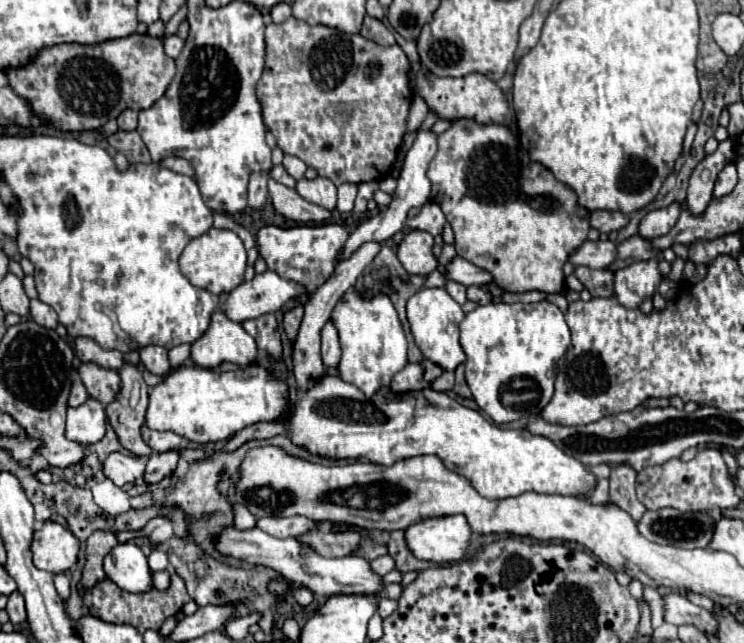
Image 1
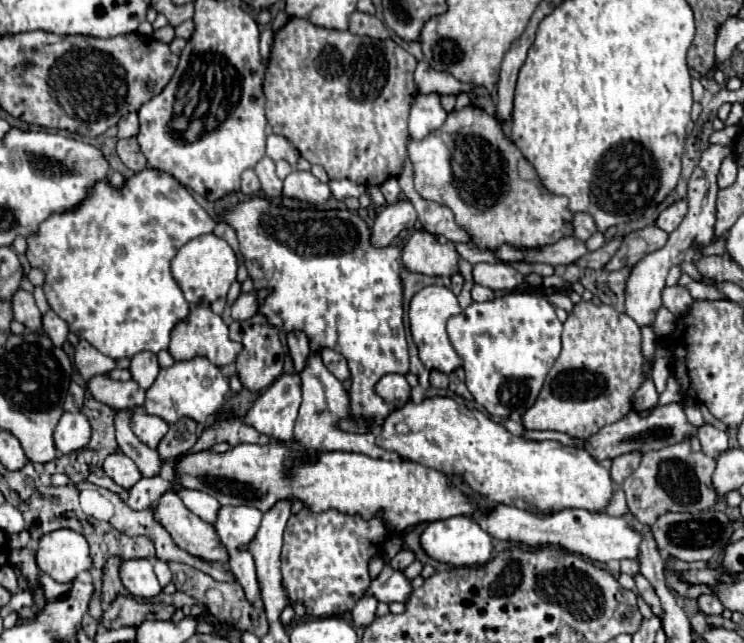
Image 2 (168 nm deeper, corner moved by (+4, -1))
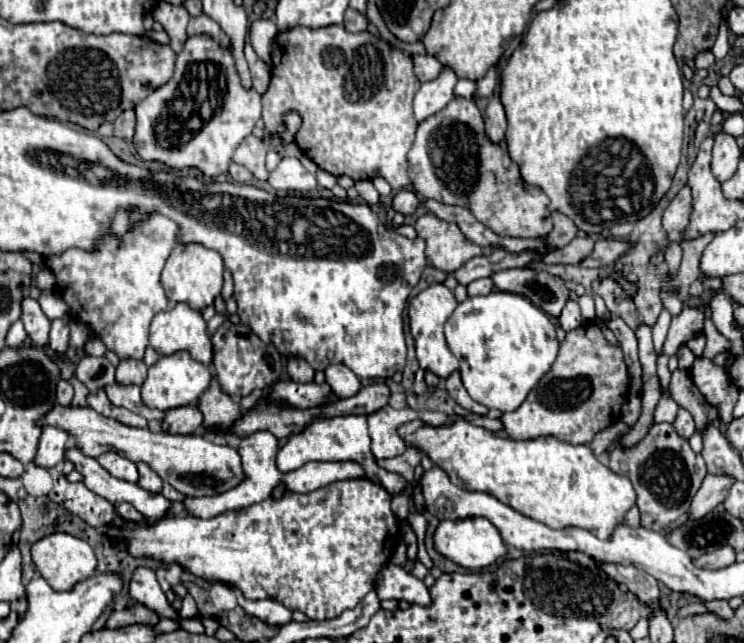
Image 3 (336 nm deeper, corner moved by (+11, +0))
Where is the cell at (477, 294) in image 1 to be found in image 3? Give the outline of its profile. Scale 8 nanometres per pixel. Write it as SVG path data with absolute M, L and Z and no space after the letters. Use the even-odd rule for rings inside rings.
M476 279L468 285L468 297L476 297L476 295L488 295L494 289L492 279Z

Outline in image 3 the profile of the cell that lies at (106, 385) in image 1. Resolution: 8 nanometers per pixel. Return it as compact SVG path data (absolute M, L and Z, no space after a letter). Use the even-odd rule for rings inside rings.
M112 383L112 385L106 385L104 387L108 399L112 405L116 407L124 407L132 413L138 413L142 417L146 417L148 421L152 419L162 419L164 413L160 413L158 409L148 409L142 399L140 399L140 387L138 385L120 385L120 383Z

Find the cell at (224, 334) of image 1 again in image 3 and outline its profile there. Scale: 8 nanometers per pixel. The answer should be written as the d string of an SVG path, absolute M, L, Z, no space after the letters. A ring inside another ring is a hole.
M176 303L164 313L158 313L150 325L150 345L158 355L172 355L176 351L188 351L196 361L210 365L214 357L214 345L208 335L208 321L202 317L200 311L188 307L186 303Z

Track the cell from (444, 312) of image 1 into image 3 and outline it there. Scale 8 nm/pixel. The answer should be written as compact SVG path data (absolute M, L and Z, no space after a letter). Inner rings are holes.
M434 283L428 289L420 291L408 305L408 317L410 317L410 333L414 337L414 347L416 347L416 359L424 371L432 371L438 377L448 377L452 371L458 369L458 359L452 355L452 351L446 345L444 339L444 321L454 313L456 309L456 299L448 287L442 283Z

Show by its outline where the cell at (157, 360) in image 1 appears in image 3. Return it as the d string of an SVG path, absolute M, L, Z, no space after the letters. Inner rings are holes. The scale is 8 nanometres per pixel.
M122 359L120 365L116 367L116 381L122 385L142 385L146 381L148 367L140 359Z

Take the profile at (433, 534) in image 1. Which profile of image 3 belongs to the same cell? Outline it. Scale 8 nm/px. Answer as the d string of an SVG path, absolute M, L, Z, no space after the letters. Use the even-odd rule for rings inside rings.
M482 517L440 521L436 531L434 531L434 549L442 557L446 557L452 563L456 563L460 567L466 567L466 569L484 569L506 553L504 541L502 541L498 529L488 519L482 519Z

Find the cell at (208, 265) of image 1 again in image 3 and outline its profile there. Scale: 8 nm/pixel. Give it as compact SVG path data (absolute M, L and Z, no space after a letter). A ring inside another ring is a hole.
M178 243L174 251L170 253L164 271L162 271L162 287L172 303L188 303L192 309L204 309L206 305L212 305L216 295L222 291L222 271L224 261L220 253L214 249L208 249L200 243Z

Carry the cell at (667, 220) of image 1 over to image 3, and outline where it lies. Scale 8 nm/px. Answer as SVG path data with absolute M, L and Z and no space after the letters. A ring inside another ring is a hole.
M688 187L680 189L678 195L670 201L670 205L666 207L664 217L662 217L662 227L668 233L680 233L680 231L684 231L684 227L688 225L690 203L692 203L692 197L690 197L690 189Z

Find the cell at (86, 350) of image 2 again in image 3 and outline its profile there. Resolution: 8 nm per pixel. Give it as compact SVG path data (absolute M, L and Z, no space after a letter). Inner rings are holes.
M92 337L92 339L88 339L88 341L84 343L84 351L86 351L86 355L102 357L106 349L104 349L104 345L102 345L102 341L100 341L98 337Z

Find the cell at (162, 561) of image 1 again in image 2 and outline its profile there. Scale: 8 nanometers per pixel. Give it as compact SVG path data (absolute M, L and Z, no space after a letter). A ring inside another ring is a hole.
M155 560L155 574L157 574L161 586L167 586L167 584L171 582L171 570L169 570L169 566L167 566L165 562L161 562L161 560Z

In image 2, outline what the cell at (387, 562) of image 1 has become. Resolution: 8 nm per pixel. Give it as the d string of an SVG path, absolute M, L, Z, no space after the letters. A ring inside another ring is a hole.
M401 550L401 552L391 560L391 564L393 564L393 568L405 570L413 560L415 560L415 554L411 554L411 550Z

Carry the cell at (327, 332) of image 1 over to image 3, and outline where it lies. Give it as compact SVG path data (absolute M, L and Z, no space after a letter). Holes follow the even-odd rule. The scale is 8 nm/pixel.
M332 363L326 367L326 383L332 387L336 397L352 397L360 389L360 379L342 363Z

